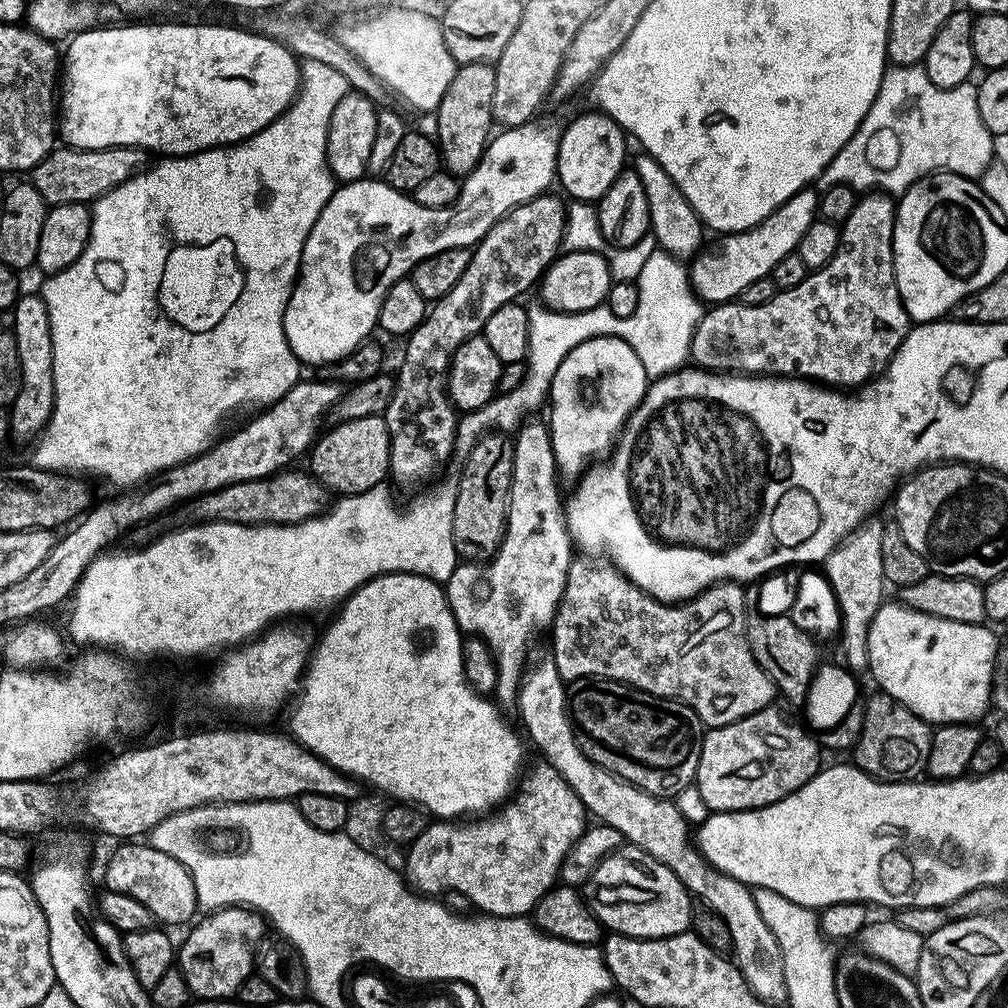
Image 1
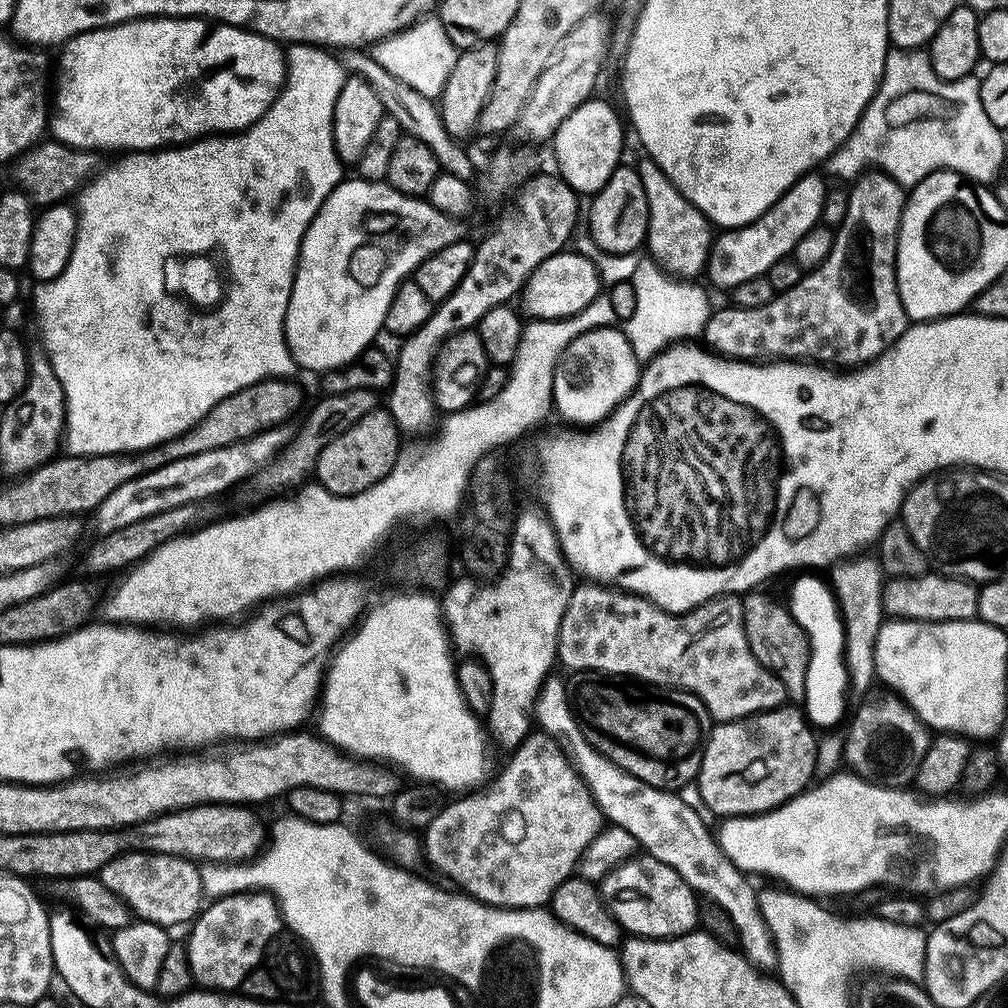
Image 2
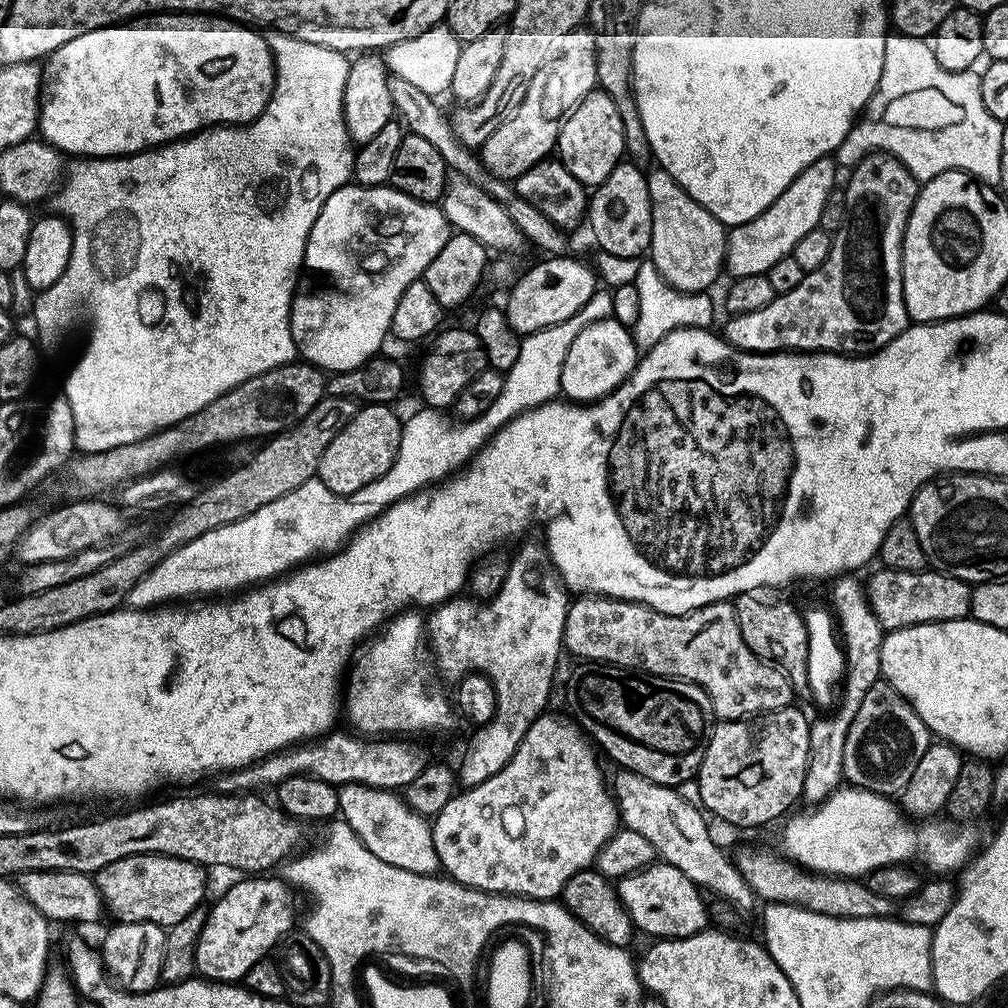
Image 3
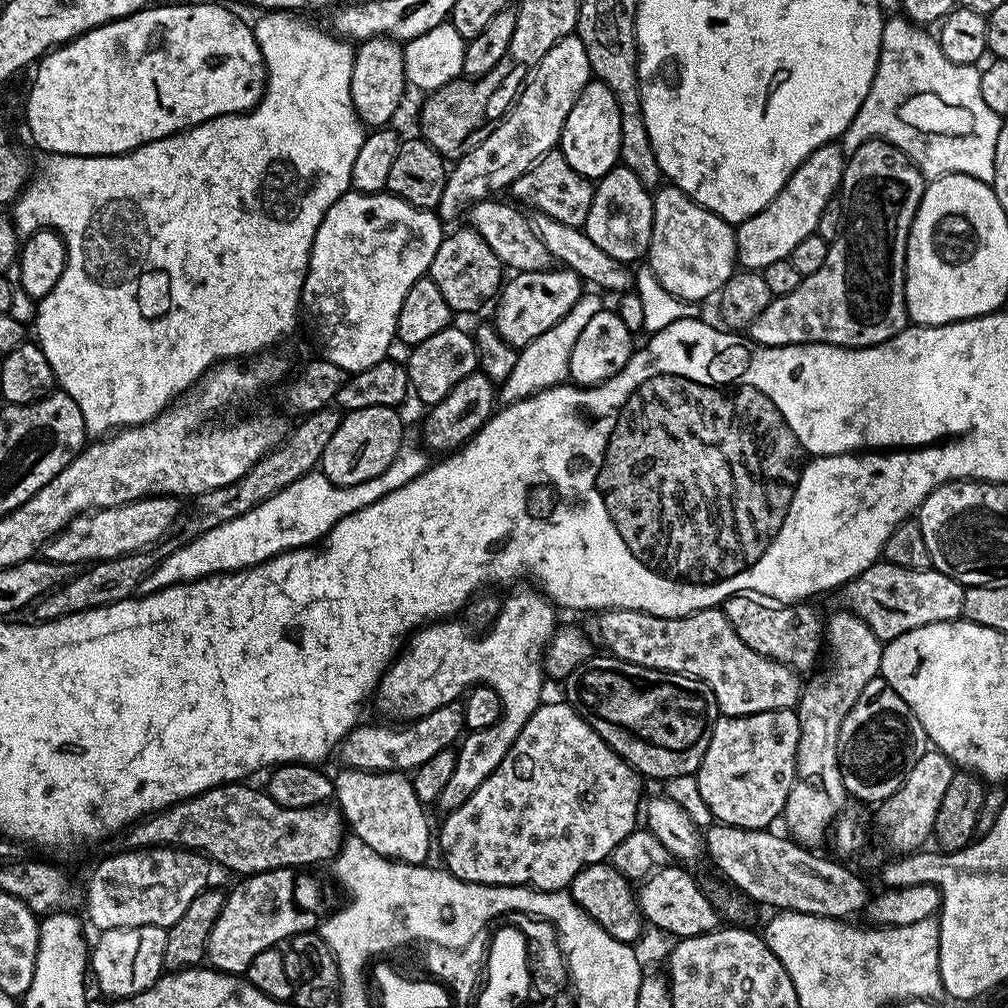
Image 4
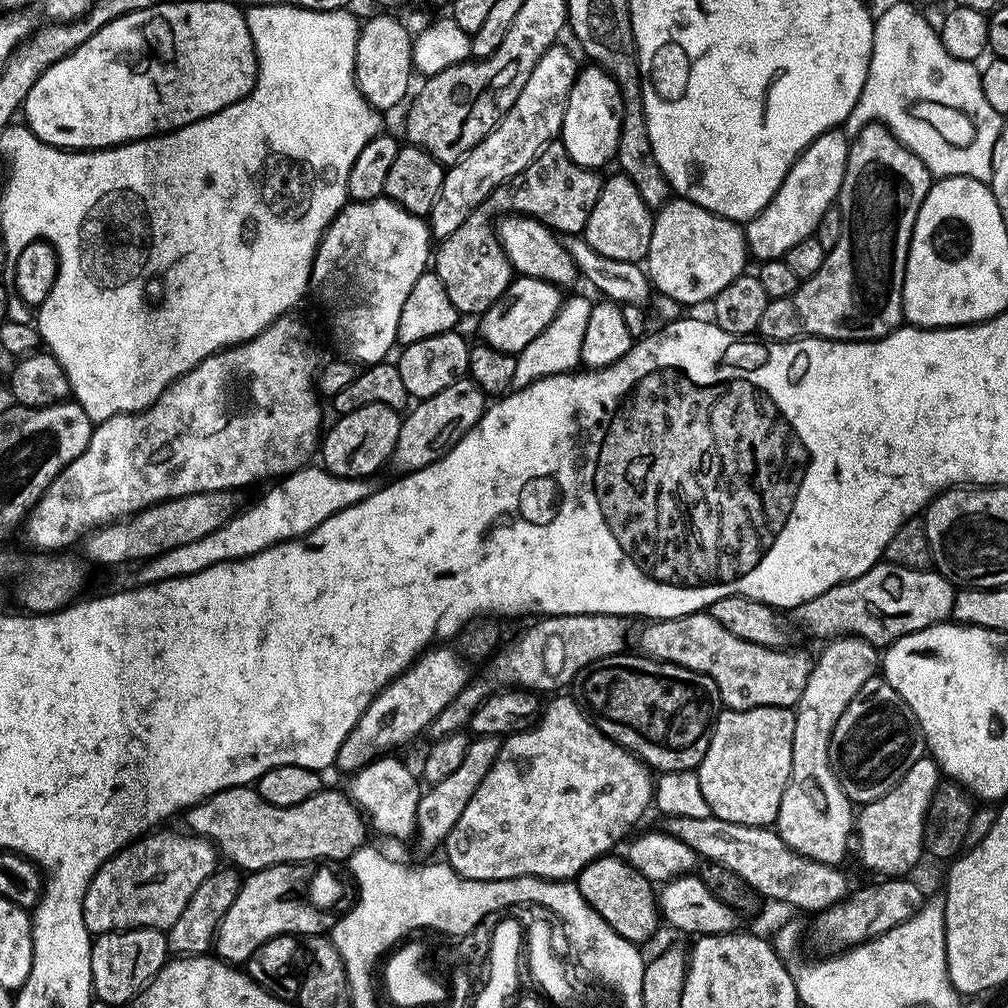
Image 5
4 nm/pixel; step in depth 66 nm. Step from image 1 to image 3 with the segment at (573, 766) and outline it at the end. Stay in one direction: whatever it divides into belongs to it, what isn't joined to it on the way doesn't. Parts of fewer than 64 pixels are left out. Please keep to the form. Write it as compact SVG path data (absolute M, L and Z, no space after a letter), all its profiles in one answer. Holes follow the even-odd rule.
M620 770L617 773L613 780L611 777L610 791L616 798L623 827L638 830L638 834L642 834L642 838L648 839L650 846L654 846L657 857L663 863L682 870L682 874L693 880L697 888L705 893L713 892L713 897L728 900L741 913L748 914L758 904L758 897L736 868L735 859L716 845L704 821L705 813L700 808L690 806L690 802L686 802L676 788L655 784L633 772Z

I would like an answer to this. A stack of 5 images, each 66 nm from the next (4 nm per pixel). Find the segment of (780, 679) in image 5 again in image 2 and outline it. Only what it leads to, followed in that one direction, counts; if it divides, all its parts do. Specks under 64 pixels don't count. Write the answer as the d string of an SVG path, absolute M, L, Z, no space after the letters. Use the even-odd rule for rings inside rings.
M580 582L575 585L570 594L570 602L566 606L566 614L562 614L562 626L558 634L558 646L556 654L561 665L565 664L572 672L609 672L615 676L626 676L645 684L662 688L683 688L686 692L692 692L706 706L709 716L713 721L742 720L746 716L754 716L757 712L768 712L771 708L779 708L785 703L786 693L782 682L776 677L776 673L770 671L750 650L750 642L746 638L744 629L744 605L741 597L736 594L717 596L714 600L708 600L704 604L692 608L683 614L668 612L651 604L644 596L635 596L633 592L623 591L615 586L609 586L599 582Z

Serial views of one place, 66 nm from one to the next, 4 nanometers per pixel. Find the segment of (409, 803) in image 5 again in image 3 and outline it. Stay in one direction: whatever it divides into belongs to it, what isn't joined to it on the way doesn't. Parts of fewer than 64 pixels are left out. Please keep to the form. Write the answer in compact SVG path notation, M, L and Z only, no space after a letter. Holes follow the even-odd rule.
M348 783L337 787L341 819L350 826L376 858L411 873L433 876L439 873L440 859L434 850L431 823L409 807L394 790Z

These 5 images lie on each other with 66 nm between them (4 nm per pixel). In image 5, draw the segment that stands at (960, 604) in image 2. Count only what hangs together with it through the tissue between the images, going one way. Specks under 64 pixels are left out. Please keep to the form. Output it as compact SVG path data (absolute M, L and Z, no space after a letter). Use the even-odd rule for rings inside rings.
M881 562L866 570L866 574L826 590L826 594L818 594L818 598L810 598L810 602L802 602L791 609L790 616L793 616L810 635L817 636L820 642L838 636L857 636L871 644L887 646L898 638L906 634L914 634L918 630L928 628L931 624L945 623L951 617L956 593L957 589L953 581L947 580L938 571L903 568L897 564Z

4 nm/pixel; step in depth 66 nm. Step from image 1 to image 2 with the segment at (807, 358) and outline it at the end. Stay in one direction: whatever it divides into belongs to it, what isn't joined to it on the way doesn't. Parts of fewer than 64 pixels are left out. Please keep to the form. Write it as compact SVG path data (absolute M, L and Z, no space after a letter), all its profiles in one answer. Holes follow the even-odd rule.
M879 170L865 172L863 176L859 177L851 185L848 194L848 205L846 206L846 218L840 223L839 228L835 229L832 237L832 249L827 258L825 258L824 264L805 271L802 282L798 282L798 286L794 286L794 290L775 293L773 300L766 302L765 305L758 306L757 308L739 308L737 306L729 306L730 308L717 307L712 315L709 316L704 327L702 333L703 343L711 351L715 352L717 356L727 356L729 360L751 360L753 362L795 360L797 362L823 362L828 366L859 366L870 364L872 361L877 360L910 327L910 321L904 312L904 307L898 294L898 286L896 285L896 243L898 242L898 234L900 233L905 199L905 185L898 183L892 176L888 176Z

